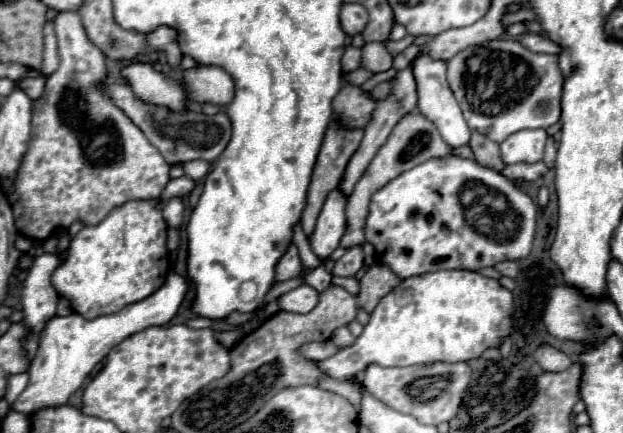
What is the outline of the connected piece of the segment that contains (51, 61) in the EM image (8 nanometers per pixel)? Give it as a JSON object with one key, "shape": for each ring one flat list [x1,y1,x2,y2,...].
{"shape":[[47,22,45,24,45,54,43,54,43,66,41,72,43,76,51,76,59,66,59,56,57,56,57,38,55,38,55,30,53,24]]}

